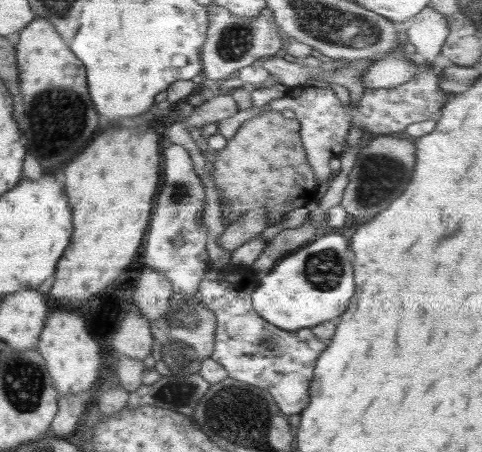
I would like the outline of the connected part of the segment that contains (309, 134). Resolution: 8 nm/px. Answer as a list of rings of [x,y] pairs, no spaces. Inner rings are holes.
[[[411,44],[406,46],[403,57],[416,66],[415,75],[406,83],[393,89],[364,89],[361,99],[357,101],[357,106],[351,106],[351,104],[343,106],[330,87],[326,89],[312,85],[294,87],[282,99],[271,100],[263,107],[237,111],[234,117],[219,123],[217,133],[229,141],[245,121],[258,117],[261,112],[265,110],[282,112],[284,109],[292,109],[295,113],[294,119],[300,122],[299,135],[315,177],[319,185],[327,185],[333,177],[331,168],[329,168],[330,159],[339,157],[344,151],[347,133],[353,125],[363,132],[374,134],[375,137],[399,133],[405,131],[409,125],[422,123],[432,116],[437,116],[443,105],[447,103],[450,96],[439,88],[441,81],[439,77],[444,75],[444,69],[435,71],[434,65],[432,67],[426,63],[425,59],[421,59],[415,46]]]

